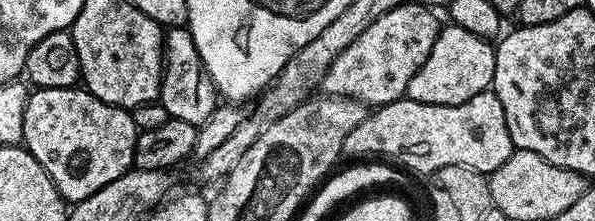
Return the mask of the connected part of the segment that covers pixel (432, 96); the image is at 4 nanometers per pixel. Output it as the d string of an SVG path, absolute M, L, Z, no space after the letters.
M449 24L438 29L435 48L431 48L431 56L423 63L423 68L411 76L411 84L407 84L405 97L419 104L432 106L454 106L471 100L471 96L479 96L490 89L495 76L494 43L488 38L475 36L475 32L467 32L467 28Z

